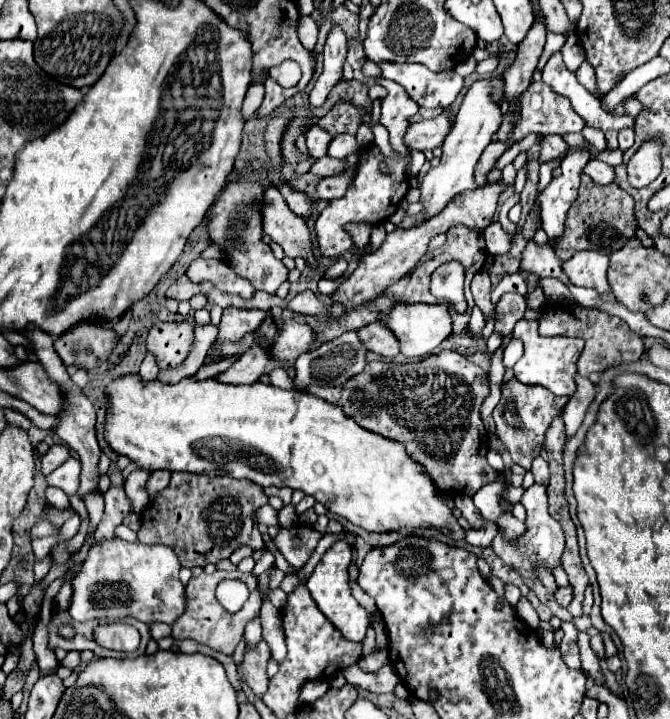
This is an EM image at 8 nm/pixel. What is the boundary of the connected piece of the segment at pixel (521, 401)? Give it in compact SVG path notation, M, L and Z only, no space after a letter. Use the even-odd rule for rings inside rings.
M511 379L509 383L501 385L501 401L497 403L495 411L493 411L493 419L497 425L495 435L501 439L503 447L509 451L511 459L529 469L531 461L539 455L543 439L545 439L545 431L551 425L555 415L563 413L563 407L567 405L569 397L557 397L551 391L537 387L537 385L525 385L517 379Z

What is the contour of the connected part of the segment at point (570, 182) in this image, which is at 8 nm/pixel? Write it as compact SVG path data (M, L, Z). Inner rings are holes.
M567 155L563 159L563 173L555 177L545 191L539 195L541 199L541 227L551 241L559 239L565 231L565 217L571 203L577 197L579 177L589 163L591 155Z

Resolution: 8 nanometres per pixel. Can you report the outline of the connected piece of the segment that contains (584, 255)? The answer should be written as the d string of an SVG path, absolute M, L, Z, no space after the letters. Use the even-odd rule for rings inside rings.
M595 251L575 253L569 261L563 263L563 271L567 273L573 285L591 287L599 295L609 291L607 269L609 269L609 257Z

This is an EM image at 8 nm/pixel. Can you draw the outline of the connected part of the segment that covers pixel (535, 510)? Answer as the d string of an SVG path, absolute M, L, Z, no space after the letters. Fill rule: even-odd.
M533 485L529 487L523 497L521 497L523 507L527 509L527 533L517 541L517 543L507 543L503 533L499 531L497 537L493 539L491 549L511 567L515 567L523 577L527 579L537 579L537 575L531 571L531 563L545 563L547 567L557 565L561 561L561 553L565 549L565 537L563 537L563 529L561 525L549 515L547 511L547 493L543 485Z

